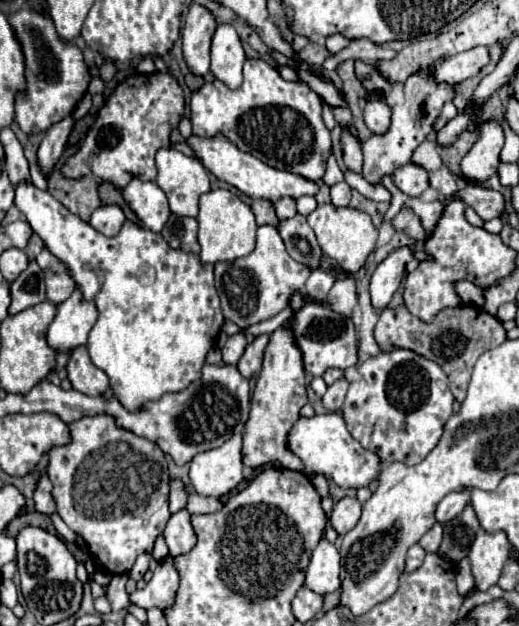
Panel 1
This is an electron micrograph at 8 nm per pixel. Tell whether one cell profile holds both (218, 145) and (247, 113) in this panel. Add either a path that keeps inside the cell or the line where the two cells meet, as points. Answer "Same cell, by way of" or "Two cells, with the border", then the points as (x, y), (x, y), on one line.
Two cells, with the border (193, 134), (201, 138), (212, 138), (218, 133), (223, 133), (239, 150), (248, 152), (255, 156), (255, 158), (259, 158), (265, 164), (273, 167)

